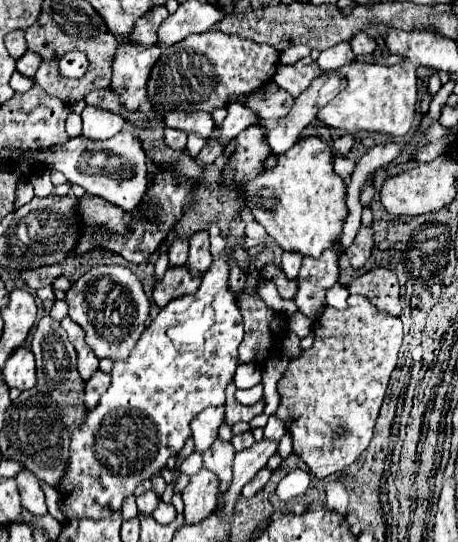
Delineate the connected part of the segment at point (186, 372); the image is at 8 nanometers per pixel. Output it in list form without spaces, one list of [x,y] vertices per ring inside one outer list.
[[[235,216],[225,236],[225,252],[213,258],[211,268],[201,280],[197,294],[173,298],[153,322],[143,330],[127,360],[119,360],[111,372],[111,386],[99,406],[91,410],[79,430],[71,436],[69,468],[61,480],[59,494],[67,494],[67,518],[107,518],[121,510],[123,498],[131,496],[139,482],[157,474],[171,456],[177,456],[191,436],[191,420],[207,406],[225,404],[225,388],[231,384],[239,364],[237,348],[243,340],[243,316],[229,290],[229,256],[245,238],[245,220]]]

